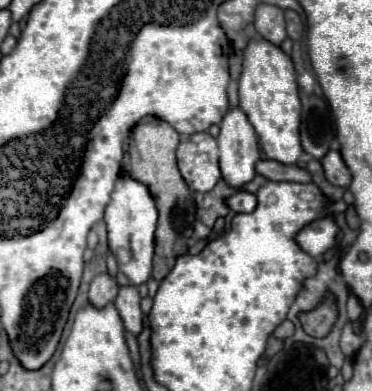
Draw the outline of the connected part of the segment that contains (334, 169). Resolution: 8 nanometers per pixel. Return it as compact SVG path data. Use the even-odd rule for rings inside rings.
M330 150L320 162L322 162L322 168L324 168L324 176L326 176L326 180L328 180L330 184L334 184L334 186L344 186L344 188L350 184L352 176L350 176L350 170L348 170L348 166L344 164L340 152Z

